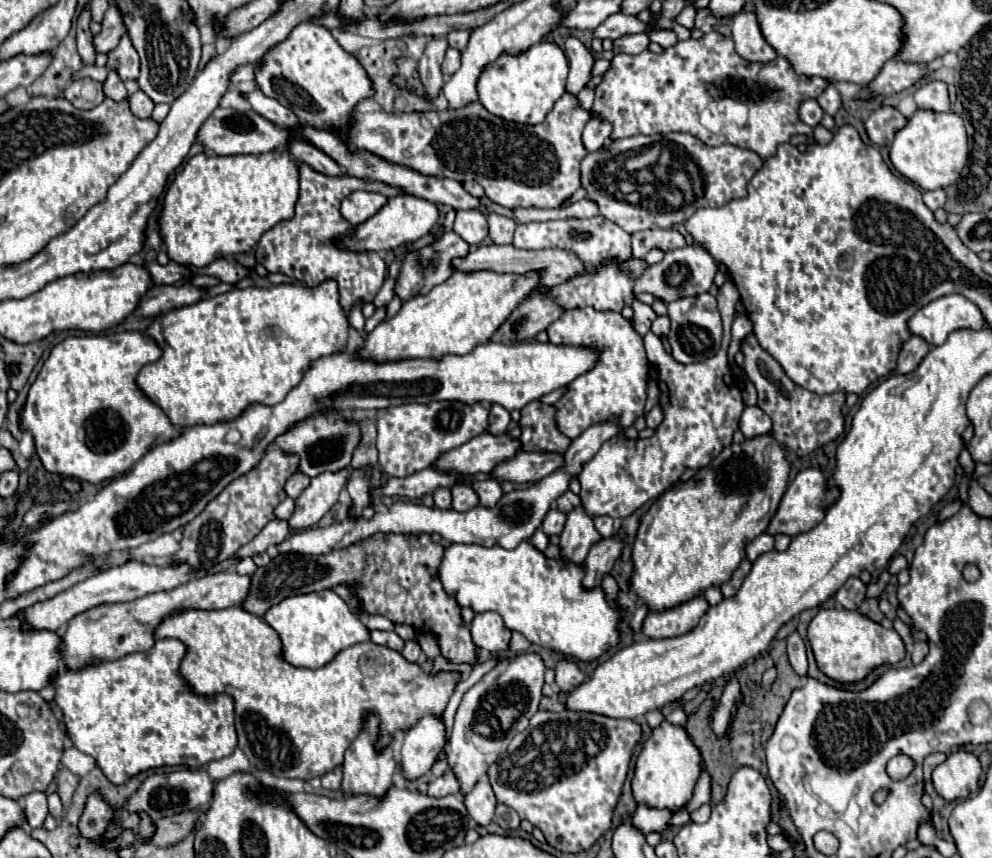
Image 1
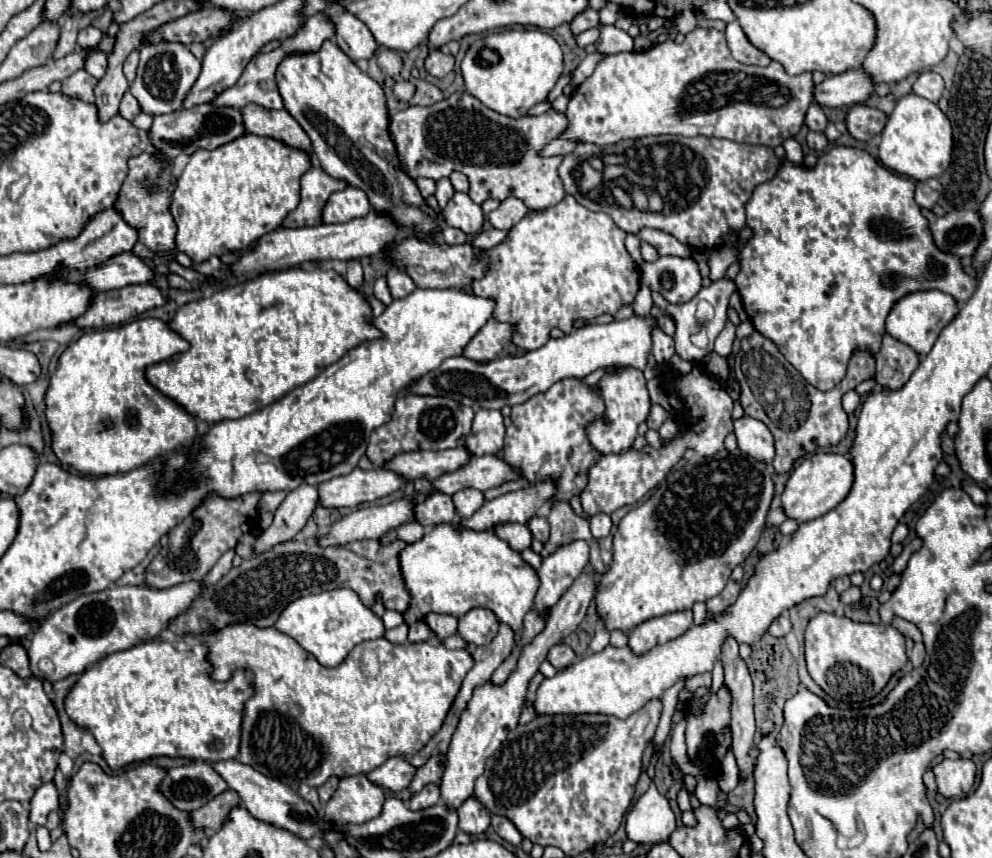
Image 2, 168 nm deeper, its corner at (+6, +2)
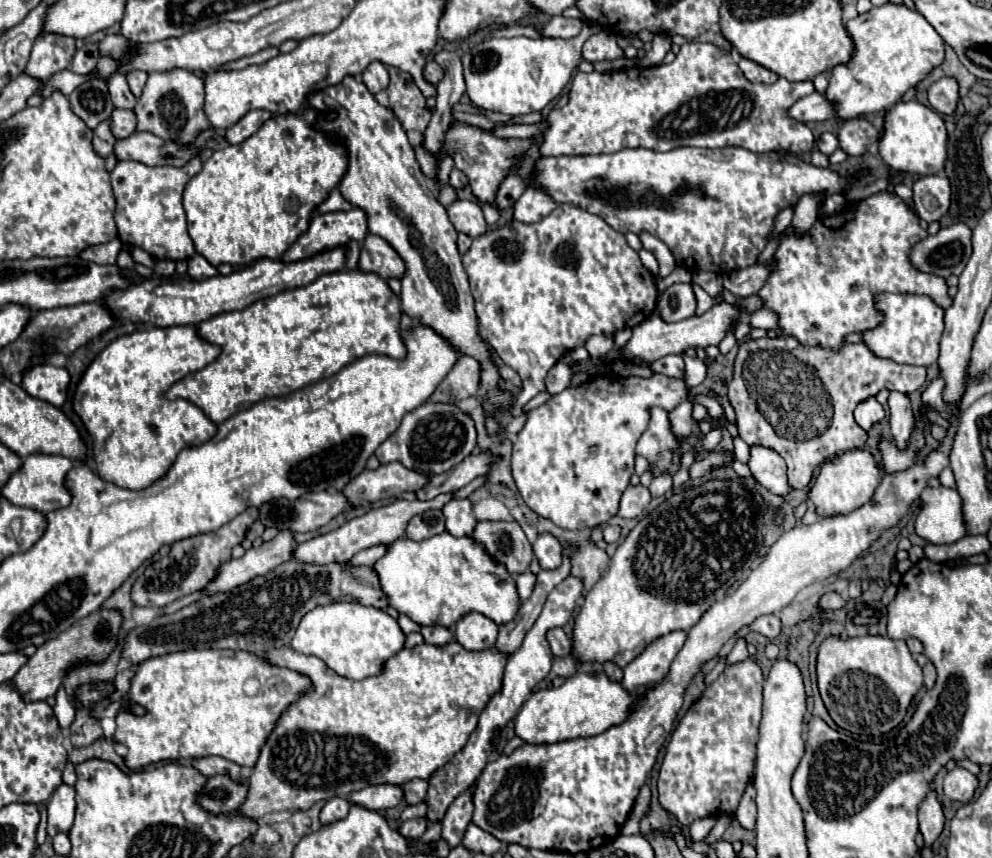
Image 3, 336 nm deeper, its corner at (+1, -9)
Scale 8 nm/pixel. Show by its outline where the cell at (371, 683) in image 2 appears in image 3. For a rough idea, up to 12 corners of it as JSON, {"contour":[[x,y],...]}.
{"contour":[[288,646],[312,686],[234,812],[259,825],[430,778],[466,744],[496,650],[404,648],[358,682]]}

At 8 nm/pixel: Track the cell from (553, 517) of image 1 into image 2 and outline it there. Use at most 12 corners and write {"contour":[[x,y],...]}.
{"contour":[[533,517],[529,531],[537,541],[549,539],[545,517]]}

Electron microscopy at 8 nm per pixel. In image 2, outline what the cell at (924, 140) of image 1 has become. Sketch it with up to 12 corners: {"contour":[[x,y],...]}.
{"contour":[[901,97],[881,133],[881,163],[923,181],[951,163],[951,123]]}

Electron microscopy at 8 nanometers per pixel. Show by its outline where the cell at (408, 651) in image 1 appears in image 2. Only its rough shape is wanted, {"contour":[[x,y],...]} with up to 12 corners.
{"contour":[[425,619],[409,627],[411,643],[431,641],[435,633]]}

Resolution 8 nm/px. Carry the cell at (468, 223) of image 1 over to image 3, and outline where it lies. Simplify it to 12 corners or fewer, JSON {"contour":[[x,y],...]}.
{"contour":[[456,200],[448,206],[458,232],[478,238],[488,230],[476,202]]}

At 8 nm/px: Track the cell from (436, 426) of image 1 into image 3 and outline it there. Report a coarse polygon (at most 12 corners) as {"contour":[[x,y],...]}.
{"contour":[[426,402],[378,446],[380,464],[442,474],[476,448],[474,420]]}

